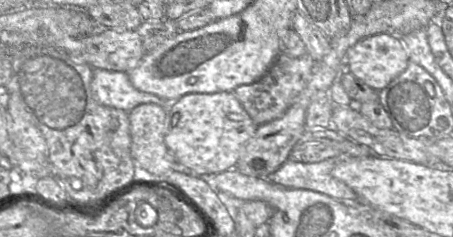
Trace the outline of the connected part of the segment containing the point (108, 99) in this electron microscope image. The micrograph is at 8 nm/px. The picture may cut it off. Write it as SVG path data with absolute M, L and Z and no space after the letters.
M93 69L91 90L95 100L104 106L130 112L140 104L154 103L161 106L166 114L172 107L171 100L137 90L130 82L128 72Z

